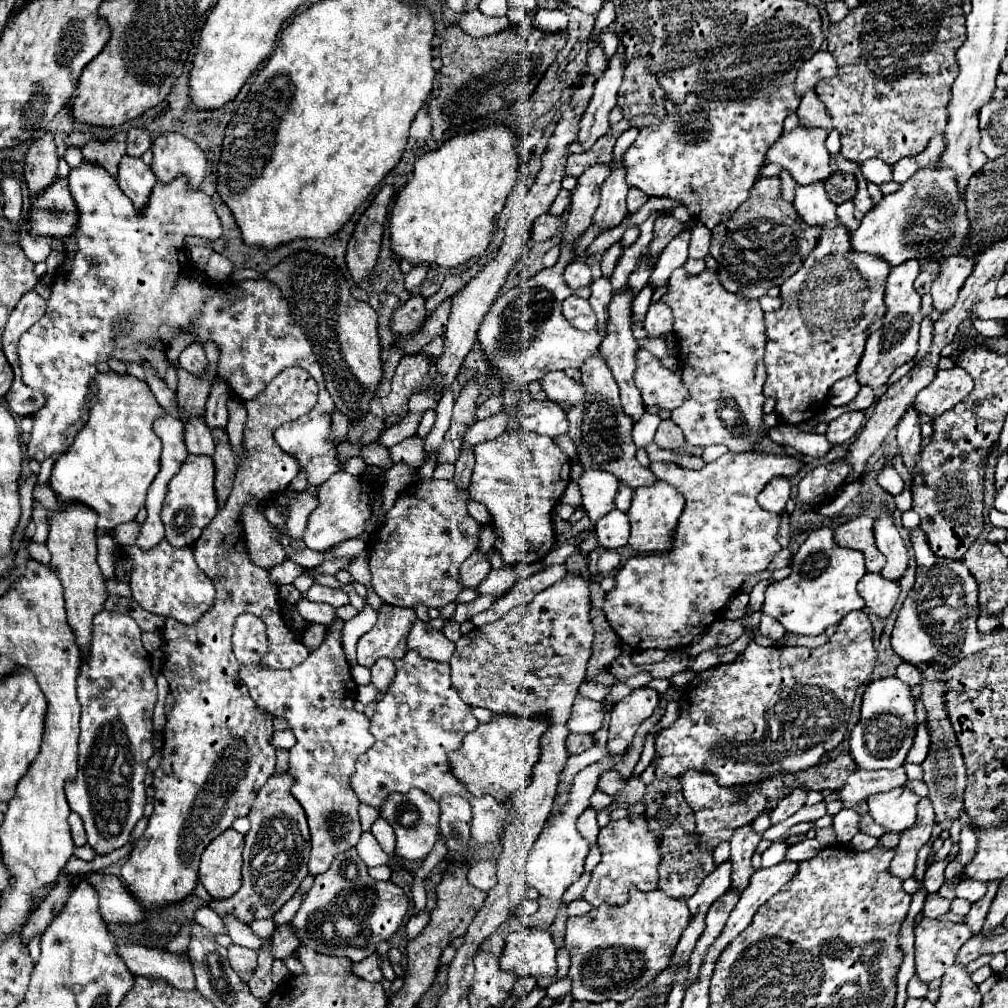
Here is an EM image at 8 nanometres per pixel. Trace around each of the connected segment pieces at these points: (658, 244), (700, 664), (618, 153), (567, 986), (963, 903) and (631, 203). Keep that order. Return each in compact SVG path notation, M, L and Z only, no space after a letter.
M669 212L657 216L657 220L655 220L655 230L653 230L653 240L651 240L649 252L647 252L647 262L649 262L651 266L659 260L663 248L665 248L681 230L683 230L683 222L679 222L679 220L677 220L675 216L671 216Z
M710 649L698 655L695 662L691 665L691 668L697 673L713 668L717 664L719 664L719 656L715 654L713 649Z
M632 127L619 136L613 150L613 159L609 165L610 168L614 168L617 165L627 148L636 140L638 134L639 130Z
M559 978L559 980L555 980L549 988L547 988L547 996L551 996L553 1000L559 1000L561 996L565 996L567 992L571 990L571 978Z
M956 897L951 901L950 911L954 914L965 917L971 908L971 903L968 900Z
M631 188L629 190L629 196L627 196L627 210L629 210L629 214L633 214L633 212L637 212L645 202L647 202L647 194L643 194L643 190L639 190L639 188Z

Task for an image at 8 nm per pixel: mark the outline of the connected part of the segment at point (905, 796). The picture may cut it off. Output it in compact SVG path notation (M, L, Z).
M895 788L891 792L883 792L867 798L869 814L873 816L873 820L885 826L887 832L895 832L895 834L913 828L917 802L919 796L915 796L905 788Z

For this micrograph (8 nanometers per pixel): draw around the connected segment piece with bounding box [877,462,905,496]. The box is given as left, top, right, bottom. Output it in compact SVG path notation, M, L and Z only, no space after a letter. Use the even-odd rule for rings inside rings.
M887 462L885 464L885 468L881 470L881 474L879 474L879 478L877 478L877 482L881 484L881 488L883 490L887 490L889 494L899 494L901 490L903 490L903 480L901 480L901 476L893 470L893 466L891 466L891 462Z

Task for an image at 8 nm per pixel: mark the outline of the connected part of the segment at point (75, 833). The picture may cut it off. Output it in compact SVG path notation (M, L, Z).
M75 812L69 814L69 826L71 826L71 836L73 836L75 846L85 846L87 844L87 836L85 836L83 820L79 818L79 814L75 814Z

